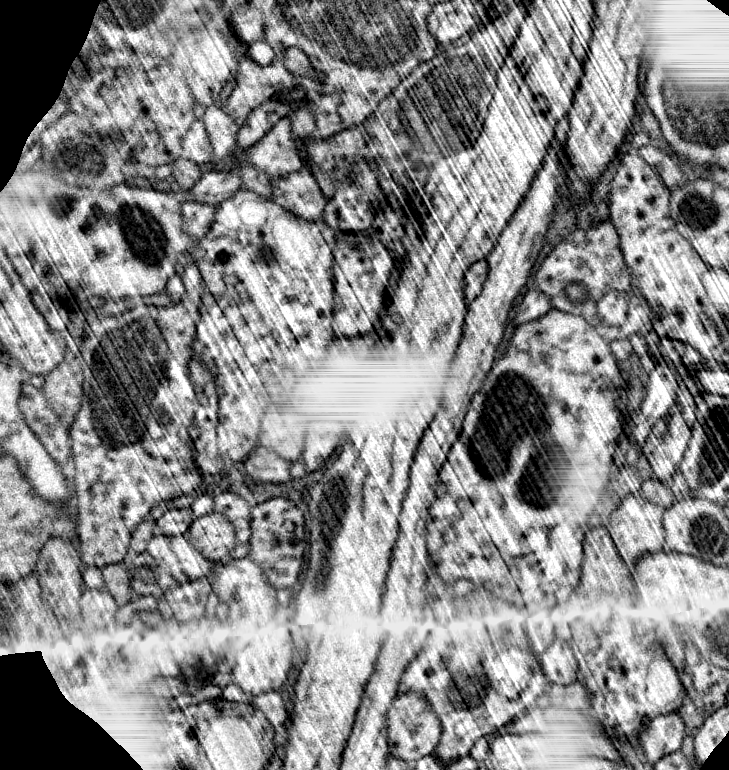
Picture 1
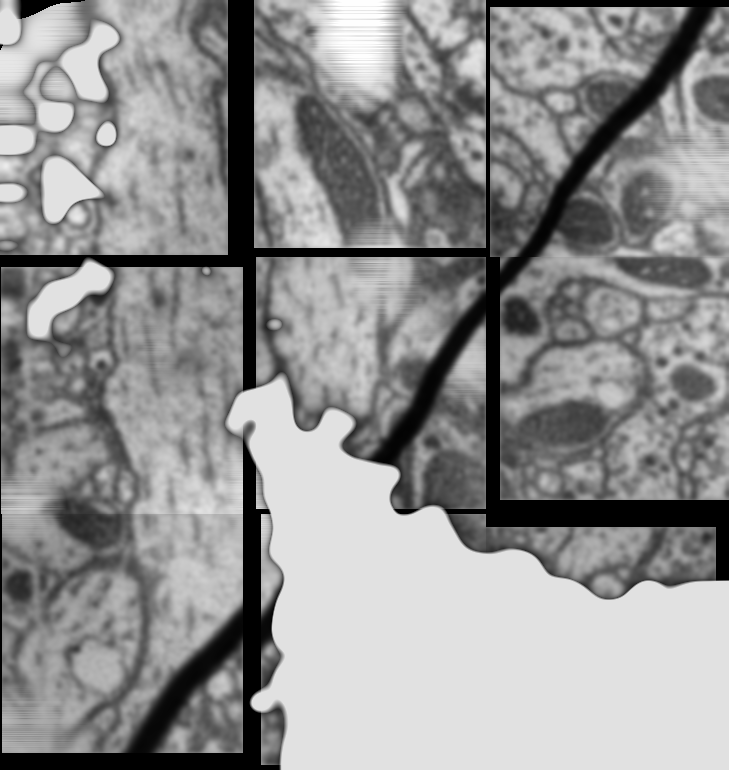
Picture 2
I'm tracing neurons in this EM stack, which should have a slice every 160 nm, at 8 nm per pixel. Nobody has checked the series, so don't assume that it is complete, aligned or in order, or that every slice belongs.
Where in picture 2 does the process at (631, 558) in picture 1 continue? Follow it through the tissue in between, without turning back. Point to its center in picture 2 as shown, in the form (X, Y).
(609, 312)

